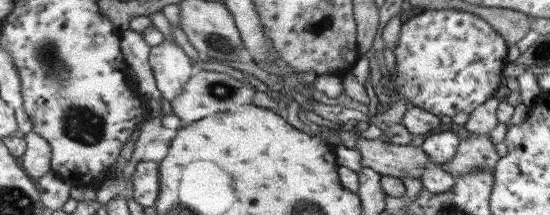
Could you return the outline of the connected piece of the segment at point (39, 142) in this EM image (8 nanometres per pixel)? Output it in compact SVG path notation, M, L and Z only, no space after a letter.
M37 133L25 134L24 141L27 143L25 154L21 157L21 165L23 170L31 179L43 177L47 173L52 172L51 159L52 150L49 144L41 135Z

